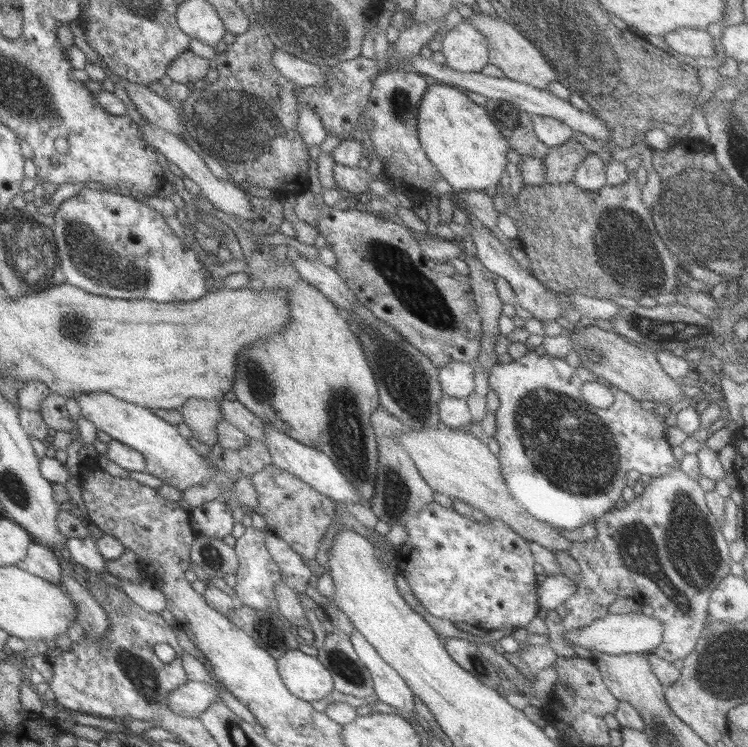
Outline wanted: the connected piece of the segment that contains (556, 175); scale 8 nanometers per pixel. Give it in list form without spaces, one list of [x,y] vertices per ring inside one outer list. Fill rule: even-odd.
[[[573,137],[562,142],[559,146],[548,147],[542,158],[545,170],[544,177],[547,184],[563,184],[572,180],[572,173],[577,165],[591,153]]]

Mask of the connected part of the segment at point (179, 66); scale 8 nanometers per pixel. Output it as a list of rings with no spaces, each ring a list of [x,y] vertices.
[[[188,51],[183,52],[169,65],[165,70],[165,75],[173,83],[183,84],[190,82],[195,83],[207,74],[209,69],[208,62],[203,58],[190,54]]]

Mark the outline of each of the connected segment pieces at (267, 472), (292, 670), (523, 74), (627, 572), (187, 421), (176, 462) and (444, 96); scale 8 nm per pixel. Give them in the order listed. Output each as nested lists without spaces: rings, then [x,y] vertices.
[[[273,465],[254,472],[250,476],[250,485],[256,494],[256,505],[252,511],[264,518],[267,530],[287,543],[299,557],[314,559],[322,535],[331,519],[335,518],[335,502]]]
[[[301,651],[284,652],[276,659],[276,668],[282,684],[295,698],[309,703],[332,691],[329,670],[317,658]]]
[[[472,12],[468,13],[464,20],[485,37],[488,63],[501,70],[504,78],[537,88],[541,91],[547,91],[547,87],[557,81],[557,75],[552,68],[549,68],[549,64],[541,56],[541,52],[531,42],[528,42],[527,36],[517,32],[505,20],[501,20],[497,16],[490,17],[481,12],[479,15],[474,15]]]
[[[678,468],[664,474],[663,476],[651,477],[650,481],[644,484],[642,495],[635,496],[631,502],[626,503],[626,505],[621,507],[621,509],[614,508],[612,511],[604,512],[603,514],[597,516],[597,518],[594,518],[593,527],[595,527],[595,539],[585,543],[572,543],[569,545],[569,549],[567,549],[565,553],[575,560],[579,569],[579,579],[575,581],[575,594],[573,594],[573,597],[565,600],[565,602],[561,603],[561,605],[557,606],[557,609],[555,609],[555,613],[559,616],[559,619],[561,619],[561,624],[563,625],[565,631],[582,629],[597,618],[606,616],[607,610],[605,607],[605,598],[607,598],[607,594],[613,594],[613,596],[615,596],[615,594],[619,594],[619,596],[622,597],[631,596],[631,599],[633,599],[639,606],[643,605],[651,608],[651,617],[653,617],[653,619],[657,619],[658,622],[661,623],[661,638],[658,641],[658,645],[650,651],[649,654],[655,655],[657,658],[661,658],[661,660],[671,663],[673,660],[682,659],[690,652],[693,652],[695,643],[700,637],[703,627],[710,620],[706,612],[710,593],[714,590],[715,586],[717,586],[717,583],[729,574],[730,562],[728,556],[728,544],[722,536],[721,526],[718,525],[715,517],[708,511],[708,508],[704,503],[704,492],[699,487],[697,479],[698,478],[694,479],[687,476]]]
[[[188,398],[177,410],[182,423],[191,430],[191,436],[208,447],[216,443],[215,424],[222,420],[218,402]]]
[[[79,393],[72,399],[79,405],[81,418],[89,420],[96,430],[105,432],[114,441],[136,450],[144,458],[144,472],[161,479],[175,490],[183,491],[216,477],[220,462],[216,461],[214,469],[212,465],[211,468],[207,467],[209,465],[205,463],[205,457],[193,451],[187,439],[177,433],[175,426],[153,414],[150,409],[135,406],[107,393]]]
[[[430,82],[421,96],[421,101],[417,103],[415,120],[417,139],[419,139],[419,144],[424,150],[427,160],[437,169],[440,177],[451,186],[456,194],[462,191],[484,192],[489,188],[496,189],[508,163],[505,154],[510,146],[507,140],[499,134],[499,130],[495,128],[493,120],[483,107],[471,102],[469,98],[465,97],[465,94],[454,87]]]

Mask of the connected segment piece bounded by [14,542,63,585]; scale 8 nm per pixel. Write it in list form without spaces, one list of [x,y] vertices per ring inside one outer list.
[[[31,542],[25,557],[20,562],[15,563],[14,566],[27,572],[27,574],[45,580],[45,582],[57,585],[61,575],[60,566],[62,562],[63,557],[40,546],[36,542]]]

